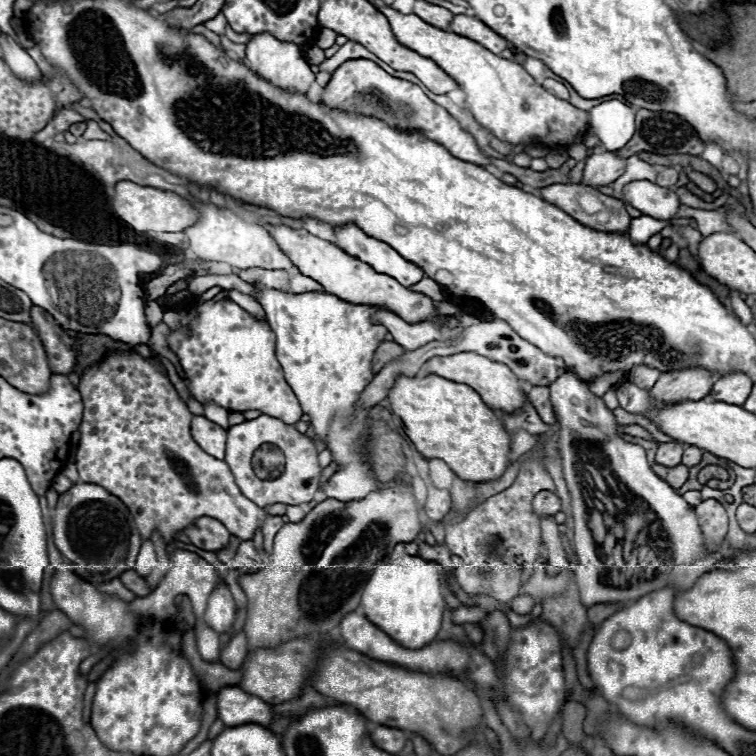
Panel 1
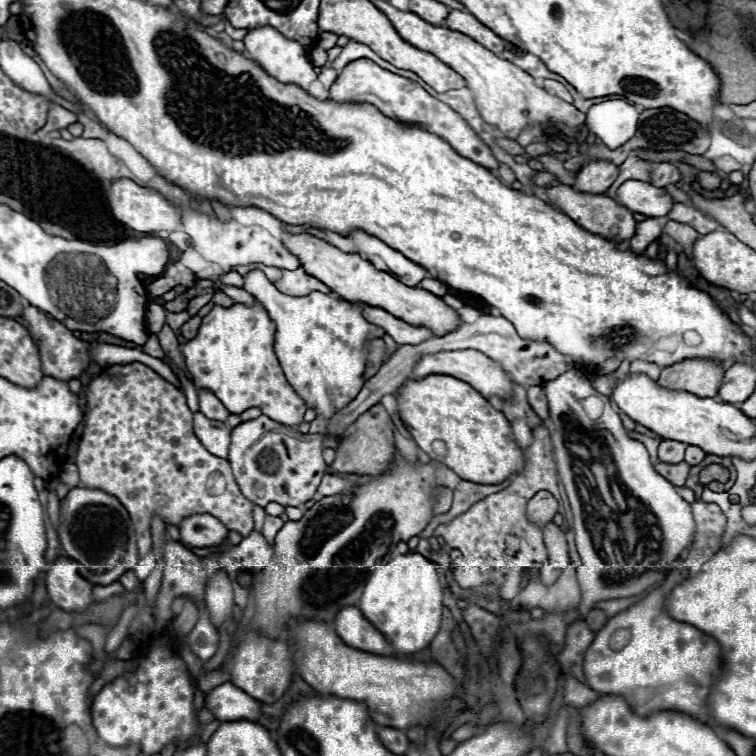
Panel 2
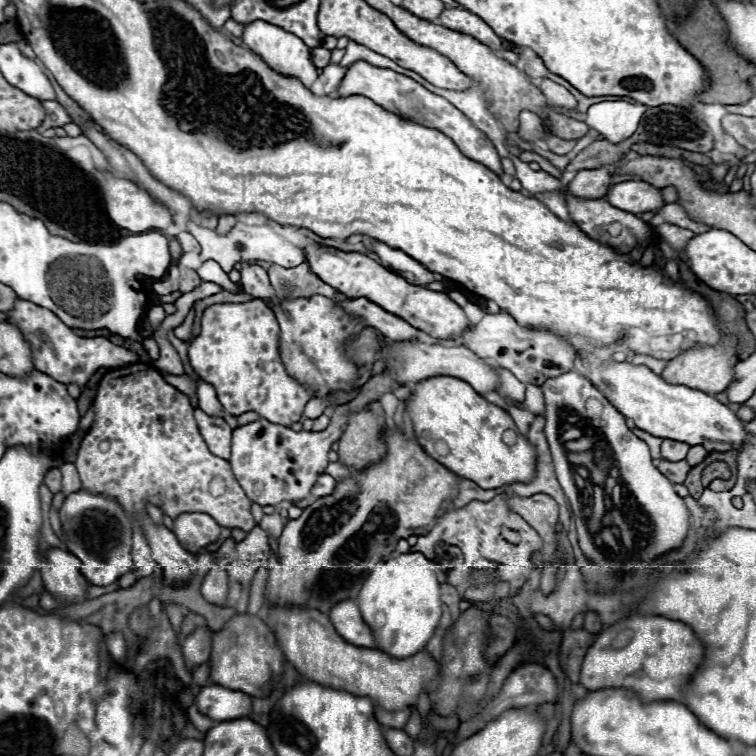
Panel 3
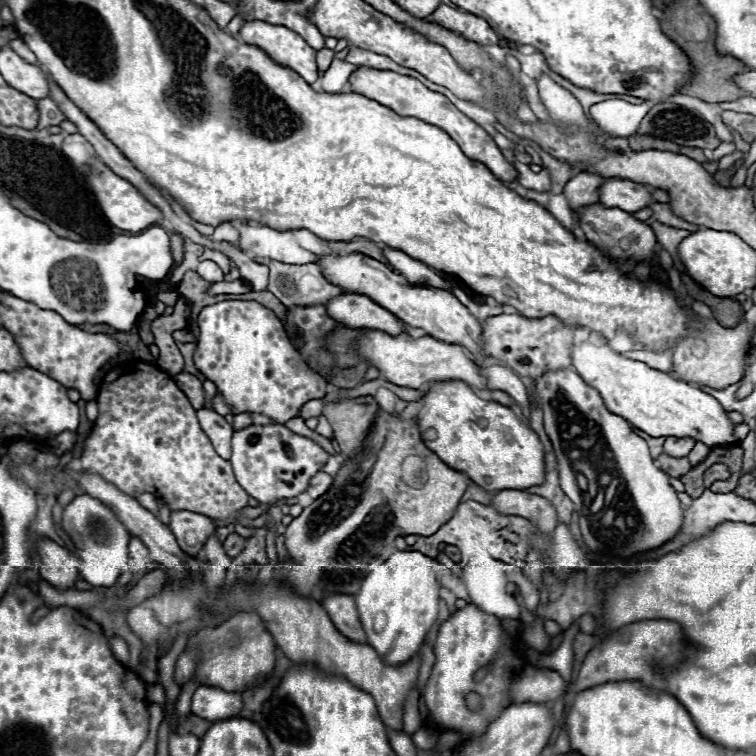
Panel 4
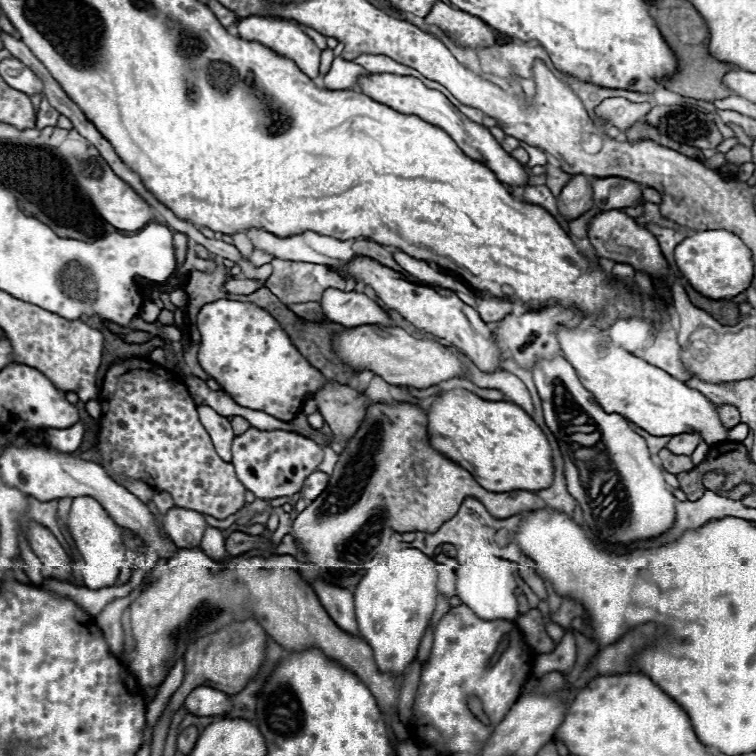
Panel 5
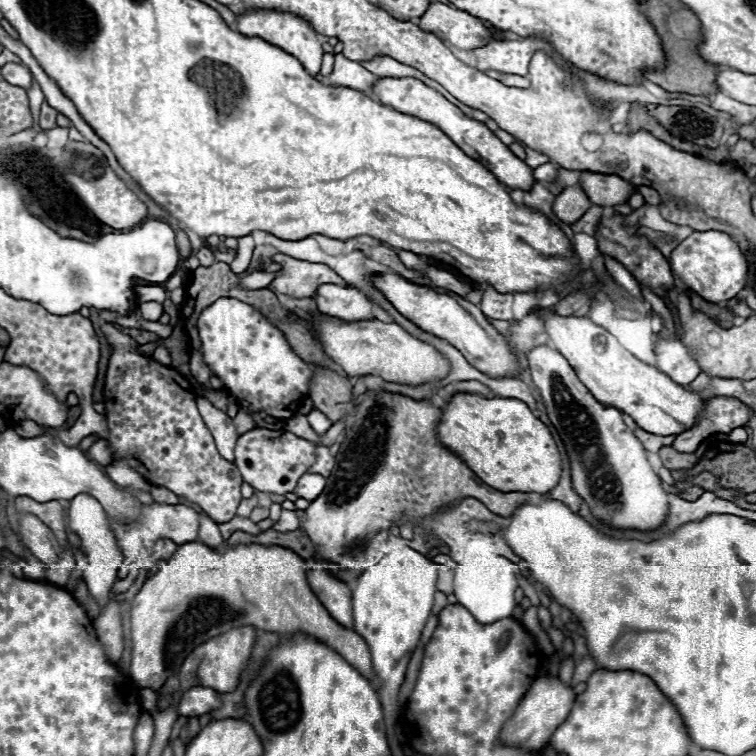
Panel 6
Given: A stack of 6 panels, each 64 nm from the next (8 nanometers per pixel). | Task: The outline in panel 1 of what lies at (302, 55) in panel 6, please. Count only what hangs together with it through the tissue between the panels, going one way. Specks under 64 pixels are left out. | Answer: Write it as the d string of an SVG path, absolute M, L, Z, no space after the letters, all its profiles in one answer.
M254 34L252 36L252 40L246 46L244 64L254 74L258 74L260 78L268 80L272 86L282 88L286 92L306 94L308 88L310 88L310 84L314 82L314 72L310 70L310 64L306 62L306 58L302 58L300 46L296 46L292 42L280 42L272 34Z

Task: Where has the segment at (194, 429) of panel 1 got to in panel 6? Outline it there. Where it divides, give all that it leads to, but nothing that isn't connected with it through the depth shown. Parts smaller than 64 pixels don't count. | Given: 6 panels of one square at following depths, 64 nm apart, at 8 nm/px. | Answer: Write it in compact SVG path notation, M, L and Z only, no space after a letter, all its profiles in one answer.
M198 398L198 410L200 410L200 416L202 416L204 424L208 426L210 434L214 436L216 448L222 454L222 458L226 458L228 462L234 462L234 446L236 446L238 434L236 434L232 418L226 412L214 408L204 398Z

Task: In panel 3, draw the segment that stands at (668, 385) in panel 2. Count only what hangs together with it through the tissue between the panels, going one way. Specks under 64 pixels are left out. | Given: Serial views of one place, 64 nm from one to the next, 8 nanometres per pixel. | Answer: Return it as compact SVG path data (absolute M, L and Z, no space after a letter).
M724 338L722 346L714 346L714 348L708 346L706 350L686 350L686 354L680 354L678 358L668 362L660 376L670 384L682 384L682 386L700 390L704 394L718 394L734 380L732 376L732 368L736 364L732 362L734 358L736 358L736 342L730 338Z

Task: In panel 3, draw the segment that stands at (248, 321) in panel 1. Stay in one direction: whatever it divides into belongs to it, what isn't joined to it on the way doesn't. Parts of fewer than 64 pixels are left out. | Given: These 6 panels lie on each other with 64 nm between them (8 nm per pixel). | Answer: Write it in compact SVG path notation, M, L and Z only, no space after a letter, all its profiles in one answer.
M258 298L250 302L240 302L240 304L214 304L206 308L202 316L202 332L190 342L188 358L190 358L190 366L194 368L194 372L204 382L216 388L218 400L222 402L224 410L234 416L254 410L262 418L274 424L292 426L294 422L302 420L304 406L312 398L312 394L306 388L298 386L298 382L294 382L286 374L280 354L278 354L278 322L274 318L274 312Z

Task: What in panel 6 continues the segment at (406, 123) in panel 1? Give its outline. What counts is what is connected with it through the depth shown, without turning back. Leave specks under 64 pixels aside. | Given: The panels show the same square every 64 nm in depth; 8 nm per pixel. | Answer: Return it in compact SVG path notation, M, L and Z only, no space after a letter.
M378 78L374 82L372 88L374 96L378 98L378 102L392 106L394 110L408 114L408 116L416 116L424 122L430 122L434 126L438 126L446 136L450 136L456 146L468 154L470 158L478 160L480 164L486 166L502 184L510 186L510 188L520 188L520 190L530 190L532 184L536 182L532 176L532 168L526 166L520 158L516 158L508 146L504 146L496 134L492 130L486 128L486 124L476 122L472 118L468 118L460 108L456 108L452 102L448 102L440 92L436 92L434 88L428 88L426 84L422 84L416 78Z

